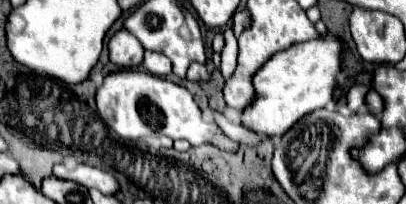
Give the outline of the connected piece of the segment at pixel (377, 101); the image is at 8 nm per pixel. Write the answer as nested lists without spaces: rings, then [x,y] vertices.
[[[368,91],[368,94],[365,98],[365,104],[370,111],[370,113],[380,116],[382,113],[382,109],[384,109],[384,101],[382,101],[382,97],[376,93],[376,91]]]

